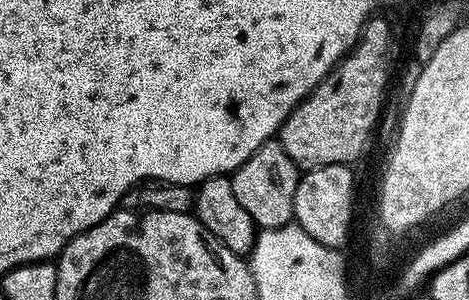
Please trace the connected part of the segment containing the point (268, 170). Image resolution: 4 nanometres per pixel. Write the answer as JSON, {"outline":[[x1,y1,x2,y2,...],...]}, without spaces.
{"outline":[[272,140,257,148,257,152,253,152,253,156,245,160,245,164,238,166,230,175,230,180,233,184,233,196,237,196,241,208,249,212,256,227,268,230,286,226,294,219,293,196,297,192,300,177,300,167,296,166,278,141]]}

